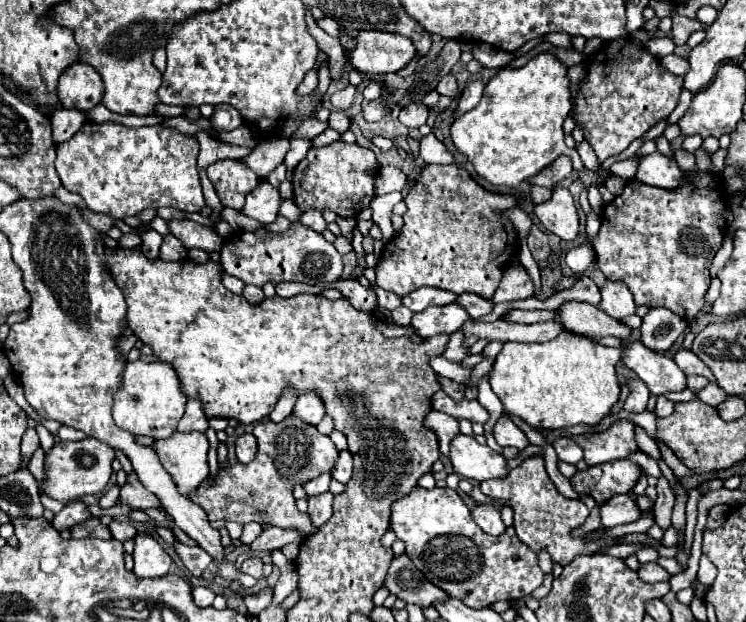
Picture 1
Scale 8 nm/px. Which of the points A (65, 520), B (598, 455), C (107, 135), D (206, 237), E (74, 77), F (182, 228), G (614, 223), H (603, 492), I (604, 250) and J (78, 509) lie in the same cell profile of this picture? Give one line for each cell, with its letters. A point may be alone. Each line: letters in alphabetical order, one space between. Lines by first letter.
A J
B
C
D F
E
G I
H

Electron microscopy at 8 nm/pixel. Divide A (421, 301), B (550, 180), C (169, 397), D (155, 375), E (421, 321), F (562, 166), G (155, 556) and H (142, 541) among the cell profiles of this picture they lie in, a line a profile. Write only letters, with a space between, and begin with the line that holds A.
A
B F
C D
E
G H

